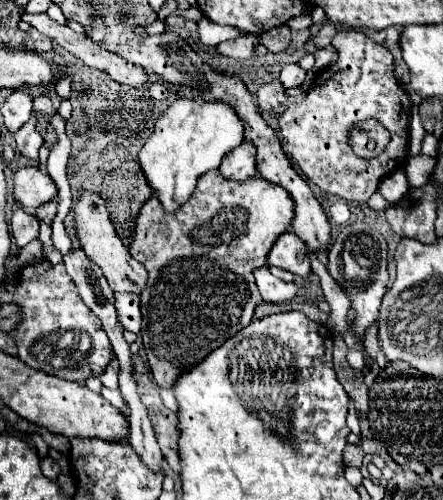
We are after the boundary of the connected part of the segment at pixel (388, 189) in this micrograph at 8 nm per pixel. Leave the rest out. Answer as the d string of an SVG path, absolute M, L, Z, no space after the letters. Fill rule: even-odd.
M397 169L395 173L391 173L389 177L385 177L379 185L379 193L385 197L387 203L397 205L407 193L411 191L411 185L407 181L407 175L403 173L403 169Z

